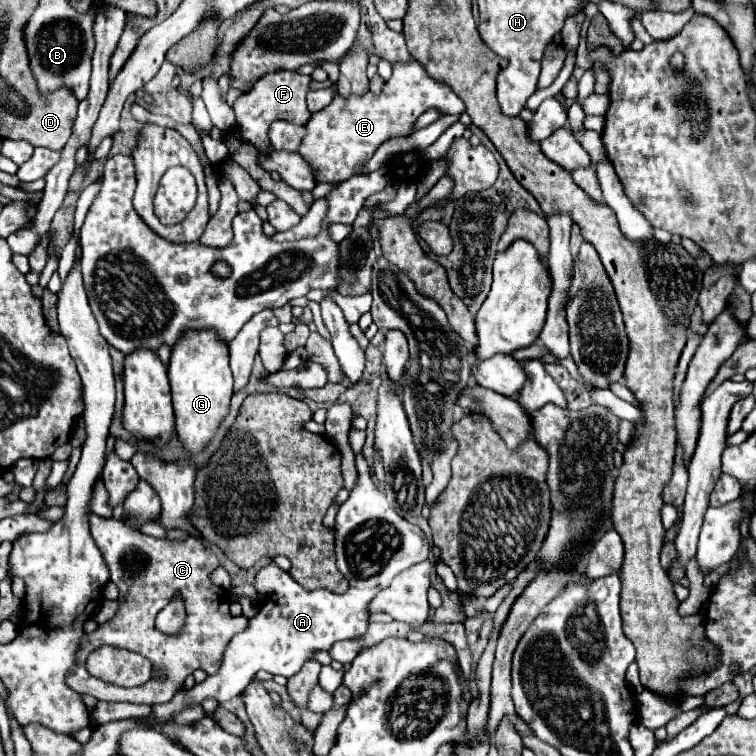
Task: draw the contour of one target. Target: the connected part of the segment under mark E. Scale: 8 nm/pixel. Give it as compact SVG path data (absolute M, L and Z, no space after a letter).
M413 61L413 63L409 63L409 65L405 65L405 63L395 63L393 75L391 75L391 79L385 83L385 87L383 87L383 91L381 91L379 97L377 97L377 95L371 95L371 93L367 93L367 95L357 95L357 97L347 97L347 99L335 95L333 101L331 101L331 105L327 105L325 109L313 113L311 119L309 119L309 123L307 123L307 135L305 135L305 139L301 141L299 153L309 161L309 165L311 165L313 169L317 169L317 177L315 177L317 181L331 181L331 183L345 181L345 179L349 179L351 175L357 175L357 173L361 171L361 163L367 161L367 159L371 159L371 155L377 151L377 147L379 147L383 141L387 141L389 137L407 137L407 135L411 133L413 121L415 121L423 111L427 111L427 109L431 109L431 107L437 107L437 109L441 109L443 113L453 113L453 115L465 111L465 103L463 103L447 85L443 85L443 83L431 79L431 77L427 75L427 71L425 71L417 61Z

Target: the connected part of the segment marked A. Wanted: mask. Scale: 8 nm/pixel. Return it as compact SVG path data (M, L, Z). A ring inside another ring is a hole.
M355 455L359 469L359 483L351 491L349 499L339 507L335 519L335 555L343 557L343 575L349 579L349 591L335 595L327 589L307 591L287 571L277 565L265 565L255 579L255 589L263 595L259 601L259 613L249 621L249 629L237 633L227 645L223 665L217 675L209 675L203 683L195 683L191 689L181 689L169 703L153 705L151 721L169 723L175 713L185 707L201 705L205 699L229 701L241 693L257 671L269 671L271 675L291 677L301 669L305 659L311 659L315 649L329 649L335 641L351 639L367 631L365 605L385 587L391 585L403 569L421 563L429 557L429 539L425 533L397 515L381 489L369 475L369 465L363 455Z

